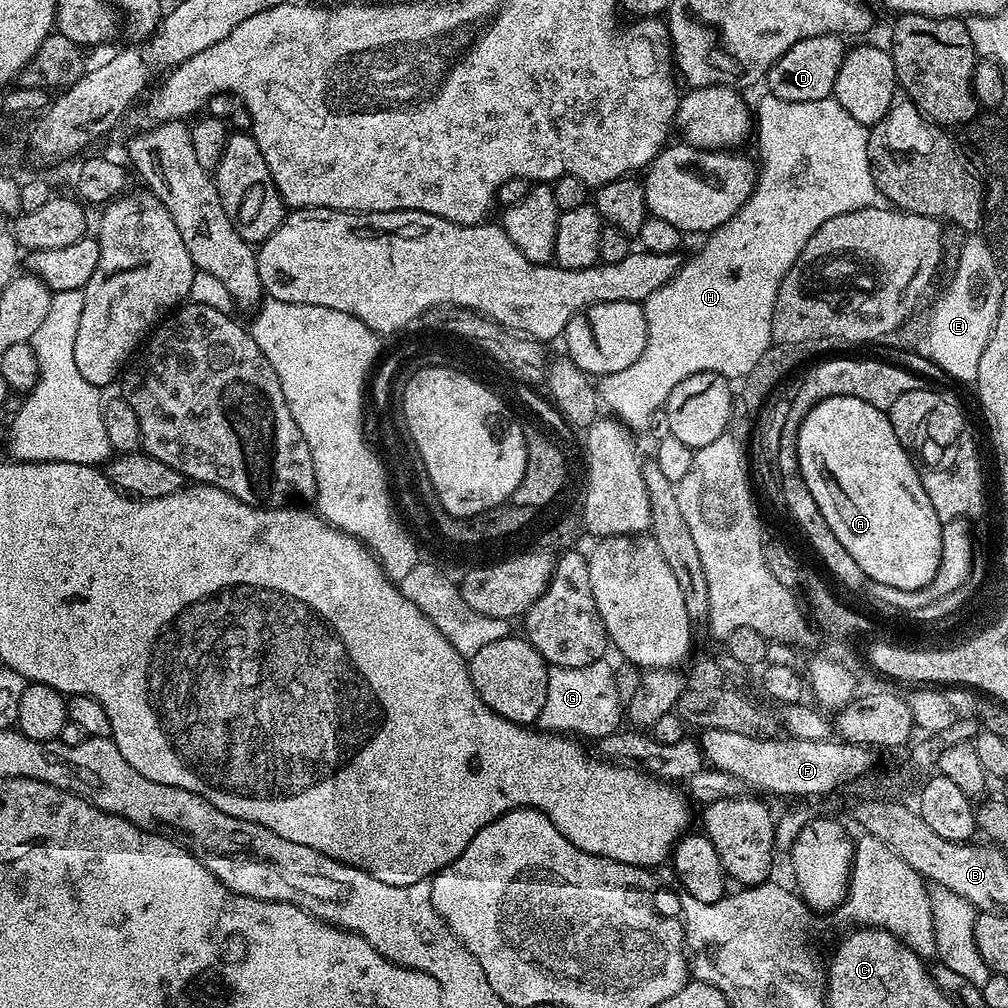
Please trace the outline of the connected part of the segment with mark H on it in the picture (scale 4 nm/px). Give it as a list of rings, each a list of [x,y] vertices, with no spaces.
[[[764,94],[754,104],[754,140],[760,143],[761,161],[750,198],[734,218],[705,239],[708,241],[681,265],[666,286],[654,290],[650,298],[642,301],[648,335],[642,358],[626,366],[626,370],[618,370],[618,374],[599,377],[598,396],[603,407],[605,404],[612,411],[609,413],[620,417],[631,429],[647,429],[653,414],[667,405],[674,386],[686,382],[686,378],[694,374],[713,372],[731,381],[750,373],[758,358],[774,343],[772,319],[778,286],[782,286],[782,278],[786,278],[806,242],[810,242],[818,226],[830,222],[830,218],[850,214],[850,210],[870,208],[877,203],[876,183],[866,154],[868,128],[847,110],[842,110],[835,98],[818,102],[786,102]]]

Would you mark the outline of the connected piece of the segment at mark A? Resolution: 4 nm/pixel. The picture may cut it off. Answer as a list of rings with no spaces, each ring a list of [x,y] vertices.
[[[826,398],[806,414],[798,430],[797,454],[802,478],[833,530],[834,538],[842,542],[867,579],[872,584],[884,584],[885,589],[897,588],[909,594],[916,594],[919,588],[920,591],[927,589],[945,559],[942,538],[946,528],[922,486],[911,456],[902,446],[898,434],[894,434],[894,426],[887,415],[860,398]]]

